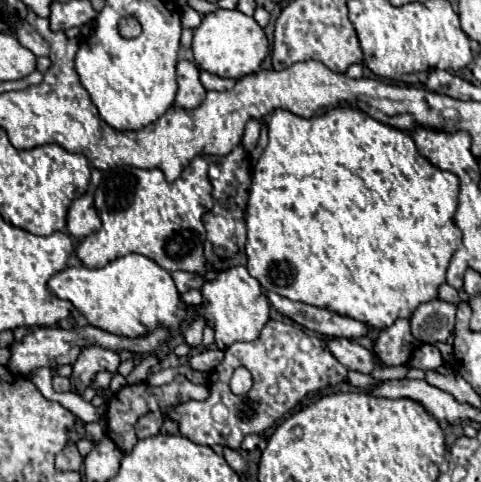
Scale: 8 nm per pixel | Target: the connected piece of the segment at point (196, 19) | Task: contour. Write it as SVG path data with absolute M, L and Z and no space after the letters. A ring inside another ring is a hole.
M184 7L184 11L182 11L182 25L186 27L186 29L196 29L198 25L200 25L200 21L202 21L202 17L192 9L192 7Z

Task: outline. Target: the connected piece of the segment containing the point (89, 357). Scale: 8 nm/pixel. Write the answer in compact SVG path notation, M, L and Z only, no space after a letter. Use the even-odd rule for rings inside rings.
M96 345L84 347L78 361L74 363L74 371L70 375L70 383L72 383L70 391L80 395L92 383L92 379L98 371L107 370L116 373L120 363L119 355L113 351L104 351Z

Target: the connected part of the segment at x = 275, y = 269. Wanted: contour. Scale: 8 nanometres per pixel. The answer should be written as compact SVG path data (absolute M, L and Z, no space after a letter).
M350 105L334 107L326 111L324 115L316 115L310 119L294 115L292 111L286 111L286 109L276 109L268 123L268 137L270 137L268 147L260 155L252 173L250 199L246 207L246 229L248 229L248 239L246 239L248 265L246 267L250 275L260 281L264 291L274 291L292 301L304 301L308 305L330 309L334 313L364 321L372 329L386 329L400 317L410 319L412 311L416 311L420 303L432 301L436 297L438 287L446 281L446 269L448 269L450 257L462 243L462 233L454 225L454 213L458 209L458 193L460 193L460 181L454 173L442 171L434 167L426 157L422 157L408 131L396 129L392 125L384 125L372 119L368 113Z

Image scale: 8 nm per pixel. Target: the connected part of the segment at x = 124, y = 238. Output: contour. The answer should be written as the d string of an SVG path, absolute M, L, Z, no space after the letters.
M202 155L194 157L194 159L190 161L190 165L182 171L182 175L180 175L174 183L168 183L168 181L164 179L164 173L162 173L160 169L118 167L118 169L104 171L100 185L98 185L96 191L94 191L94 207L96 207L96 211L98 211L98 217L100 217L100 221L102 221L102 227L100 227L96 233L88 235L84 241L80 241L78 247L76 247L76 253L78 253L78 257L82 259L82 263L84 263L86 267L90 267L90 269L92 269L92 267L104 267L106 263L110 263L110 261L114 261L114 259L118 259L118 257L124 257L124 255L128 255L128 253L140 253L140 255L146 255L148 259L156 261L156 263L158 263L162 269L166 269L166 271L180 271L180 269L182 269L182 271L200 271L200 275L204 275L206 279L214 279L216 273L214 273L214 271L206 271L206 267L204 267L204 235L206 235L206 231L204 231L204 223L202 223L202 215L204 215L206 211L210 211L212 205L214 205L214 201L212 201L212 183L210 183L210 179L208 179L208 161L206 161Z

